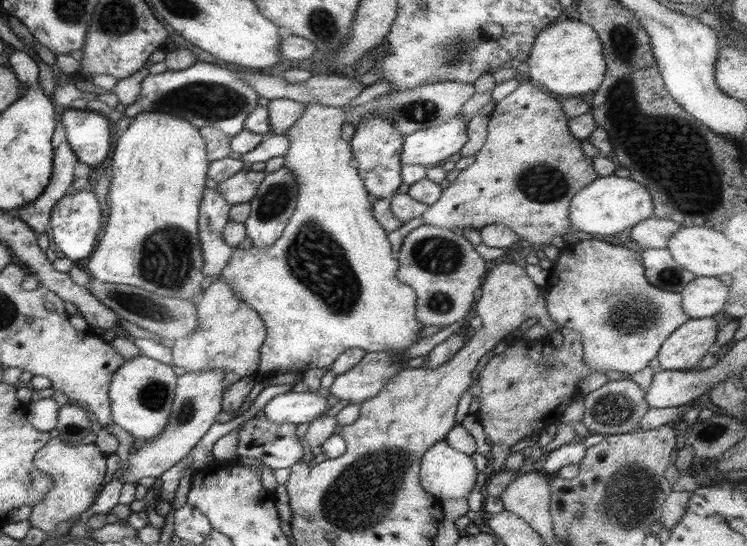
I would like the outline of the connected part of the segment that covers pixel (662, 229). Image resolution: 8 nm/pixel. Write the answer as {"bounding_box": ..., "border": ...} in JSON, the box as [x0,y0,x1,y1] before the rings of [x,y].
{"bounding_box":[629,217,679,249],"border":[[[649,217],[629,230],[629,237],[643,249],[665,249],[671,235],[679,228],[679,224],[671,220],[659,220]]]}

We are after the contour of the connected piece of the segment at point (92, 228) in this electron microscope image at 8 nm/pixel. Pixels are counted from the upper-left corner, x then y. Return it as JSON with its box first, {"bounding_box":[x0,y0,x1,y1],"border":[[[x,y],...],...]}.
{"bounding_box":[49,188,101,261],"border":[[[86,188],[84,191],[75,193],[73,190],[66,192],[51,209],[49,224],[51,228],[51,236],[53,244],[59,252],[63,253],[65,258],[72,261],[81,260],[81,258],[89,257],[89,253],[93,250],[95,244],[95,236],[99,232],[101,224],[101,210],[99,203],[93,193]]]}

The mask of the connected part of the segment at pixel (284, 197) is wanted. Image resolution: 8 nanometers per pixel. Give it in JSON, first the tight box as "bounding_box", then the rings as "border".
{"bounding_box":[242,167,297,249],"border":[[[285,167],[265,174],[255,195],[248,202],[249,214],[242,224],[245,227],[246,236],[251,239],[251,246],[257,249],[267,249],[269,245],[273,245],[273,241],[277,240],[277,237],[281,236],[282,230],[295,208],[297,192],[295,175],[291,171],[287,171]]]}

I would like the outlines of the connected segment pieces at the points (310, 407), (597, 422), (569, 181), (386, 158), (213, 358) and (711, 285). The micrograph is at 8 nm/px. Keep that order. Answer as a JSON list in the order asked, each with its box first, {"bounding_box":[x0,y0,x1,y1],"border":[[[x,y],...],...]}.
[{"bounding_box":[259,389,332,426],"border":[[[290,389],[285,394],[271,398],[261,409],[259,416],[274,424],[297,426],[320,418],[330,408],[332,402],[315,393],[292,392]]]},{"bounding_box":[581,378,649,436],"border":[[[629,378],[607,381],[601,388],[583,396],[584,414],[581,422],[589,430],[590,434],[595,433],[606,436],[635,431],[639,420],[649,408],[644,400],[644,392]]]},{"bounding_box":[421,82,598,246],"border":[[[530,82],[518,84],[510,94],[494,103],[486,126],[485,142],[474,157],[474,162],[461,169],[451,184],[444,184],[441,196],[421,213],[423,225],[478,231],[489,224],[499,224],[509,227],[523,240],[524,246],[549,245],[553,236],[565,234],[571,228],[569,205],[573,195],[598,177],[591,158],[581,151],[580,140],[567,128],[560,99]]]},{"bounding_box":[348,114,403,200],"border":[[[363,114],[361,122],[354,127],[354,133],[348,142],[352,157],[357,160],[357,172],[363,187],[372,200],[391,197],[402,183],[400,177],[400,154],[403,136],[395,130],[395,126],[381,118]]]},{"bounding_box":[171,278,267,388],"border":[[[223,278],[214,280],[202,293],[201,300],[195,305],[197,327],[185,337],[173,341],[171,346],[171,365],[179,372],[201,372],[201,370],[221,370],[222,388],[257,373],[259,348],[267,330],[253,308],[235,298],[229,284]]]},{"bounding_box":[680,277,729,319],"border":[[[695,277],[680,292],[681,308],[690,319],[717,318],[728,310],[729,280],[718,277]]]}]

